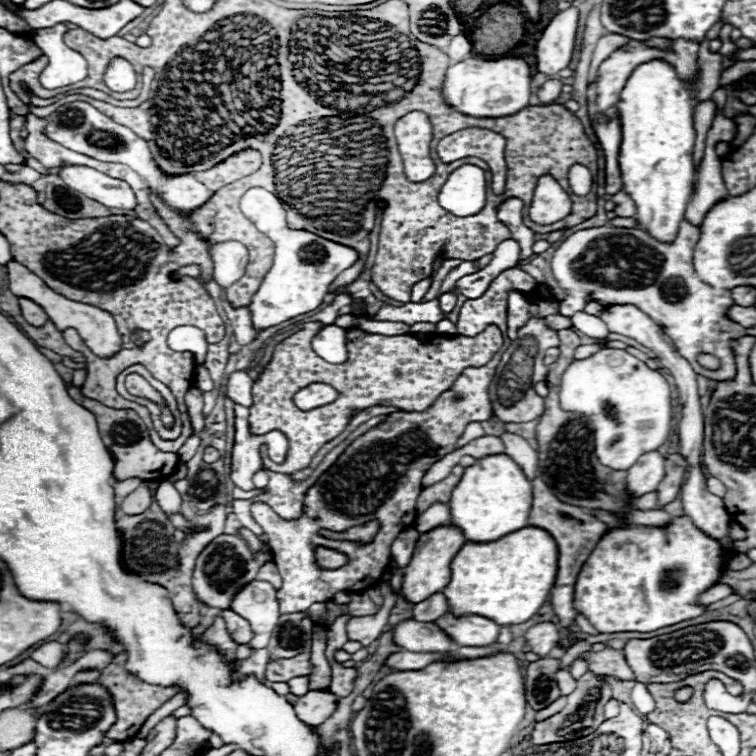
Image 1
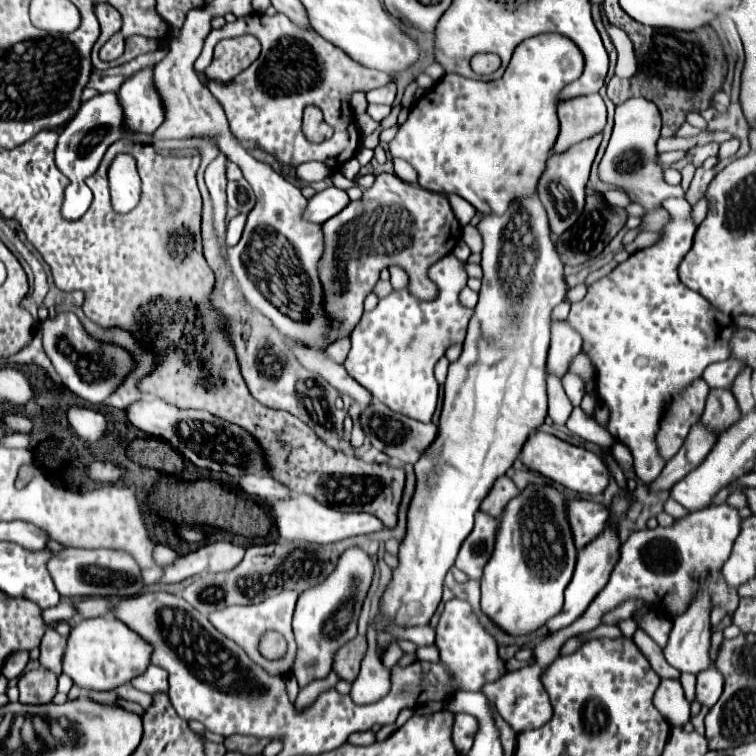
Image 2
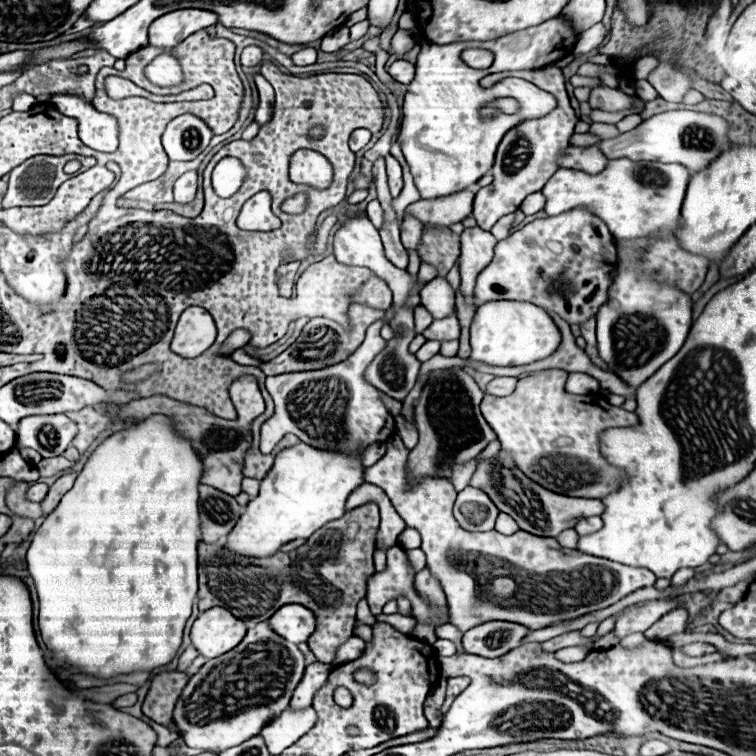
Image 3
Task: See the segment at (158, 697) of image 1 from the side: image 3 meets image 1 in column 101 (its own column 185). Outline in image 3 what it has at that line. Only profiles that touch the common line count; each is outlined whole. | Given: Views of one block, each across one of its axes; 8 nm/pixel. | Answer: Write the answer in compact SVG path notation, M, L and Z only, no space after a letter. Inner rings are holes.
M174 670L174 672L162 672L162 674L154 676L152 686L150 686L150 692L148 692L148 696L146 696L144 704L142 704L142 712L144 712L148 718L152 718L154 722L164 724L164 726L176 730L176 726L172 724L172 708L174 708L174 704L176 704L176 696L180 696L184 684L188 684L188 676L186 676L184 672L176 672L176 670Z

